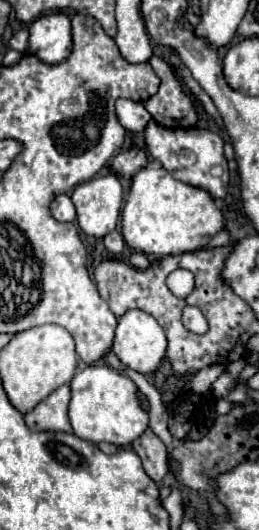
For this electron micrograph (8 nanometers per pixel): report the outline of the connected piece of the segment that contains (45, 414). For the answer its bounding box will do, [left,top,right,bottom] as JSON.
[26,385,72,433]

